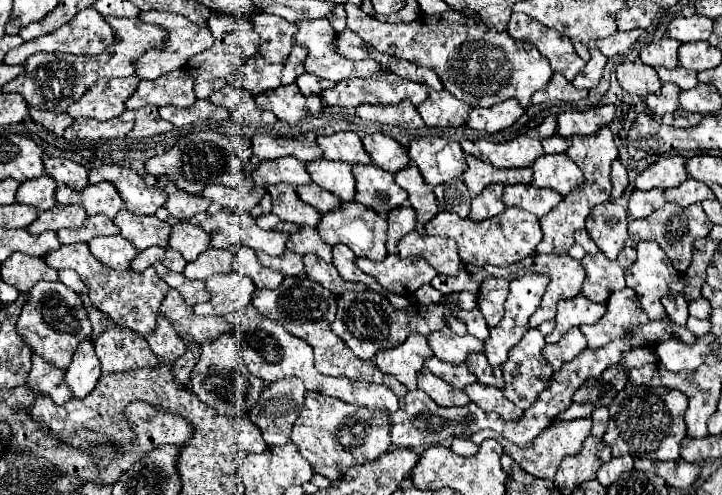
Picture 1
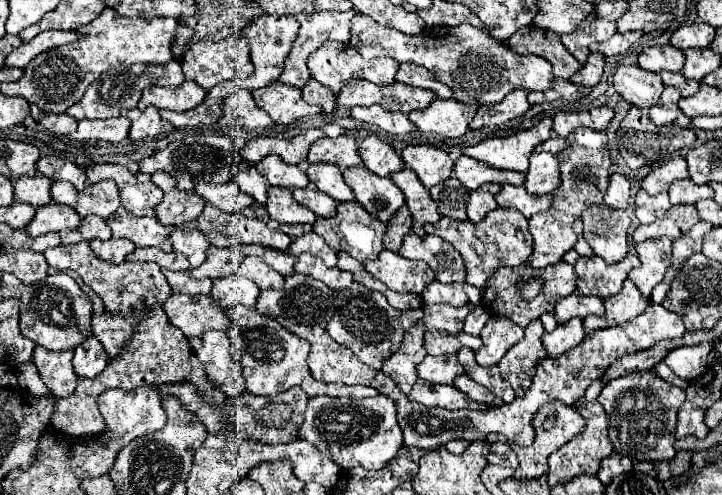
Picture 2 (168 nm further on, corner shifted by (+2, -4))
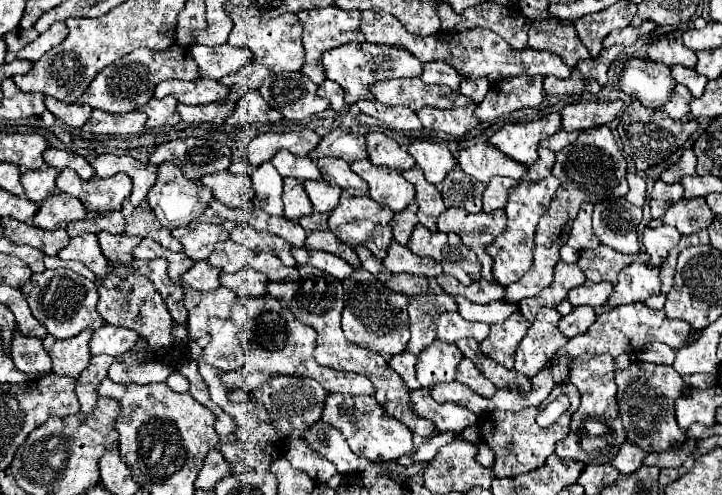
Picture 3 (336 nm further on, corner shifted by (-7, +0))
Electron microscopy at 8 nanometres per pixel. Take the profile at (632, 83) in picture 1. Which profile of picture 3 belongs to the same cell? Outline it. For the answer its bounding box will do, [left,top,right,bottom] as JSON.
[619,59,675,107]

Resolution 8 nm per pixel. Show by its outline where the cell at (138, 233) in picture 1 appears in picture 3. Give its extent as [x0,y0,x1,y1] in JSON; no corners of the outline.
[121,199,183,251]

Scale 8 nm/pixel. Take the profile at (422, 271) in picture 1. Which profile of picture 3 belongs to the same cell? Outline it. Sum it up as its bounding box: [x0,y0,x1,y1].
[383,241,443,277]

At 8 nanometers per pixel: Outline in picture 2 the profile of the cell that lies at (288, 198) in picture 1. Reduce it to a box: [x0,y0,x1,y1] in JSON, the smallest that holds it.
[266,187,316,223]

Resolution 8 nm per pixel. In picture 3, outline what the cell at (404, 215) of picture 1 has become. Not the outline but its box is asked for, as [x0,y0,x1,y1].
[391,203,419,245]

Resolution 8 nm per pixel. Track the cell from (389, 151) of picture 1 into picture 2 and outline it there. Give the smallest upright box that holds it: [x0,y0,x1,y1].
[358,135,404,177]

